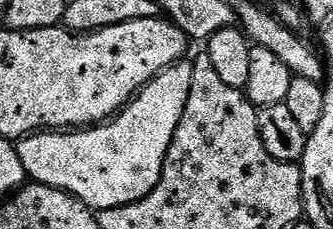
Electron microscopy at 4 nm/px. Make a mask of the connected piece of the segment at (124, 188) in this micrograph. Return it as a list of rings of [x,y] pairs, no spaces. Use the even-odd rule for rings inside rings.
[[[191,61],[173,64],[106,123],[86,129],[55,129],[18,140],[28,180],[69,193],[96,213],[136,203],[153,193],[161,181],[173,133],[181,125],[189,89],[193,89],[194,68]]]

